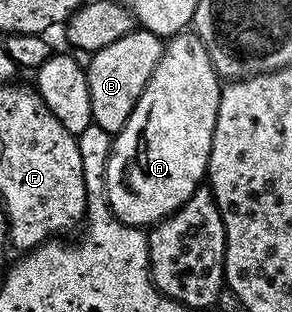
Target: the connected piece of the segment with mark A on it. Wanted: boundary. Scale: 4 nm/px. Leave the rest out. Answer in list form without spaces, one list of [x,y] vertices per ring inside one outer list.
[[[194,31],[170,38],[129,123],[114,134],[105,187],[109,207],[121,223],[150,227],[164,221],[204,184],[221,88],[211,55]]]

